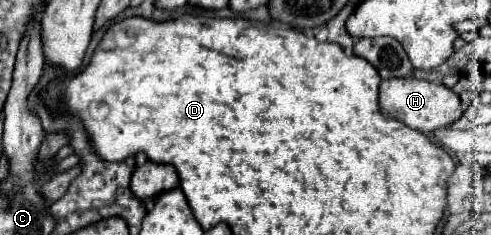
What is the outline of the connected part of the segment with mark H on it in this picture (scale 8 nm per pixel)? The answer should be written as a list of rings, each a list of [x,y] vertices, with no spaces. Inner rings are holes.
[[[389,78],[383,80],[379,86],[379,102],[381,102],[381,110],[391,116],[397,118],[401,122],[405,122],[407,126],[419,130],[419,132],[435,132],[443,126],[449,126],[451,122],[455,122],[457,118],[463,116],[463,106],[459,96],[449,90],[443,84],[435,84],[435,82],[427,82],[427,80],[415,80],[415,78]]]

